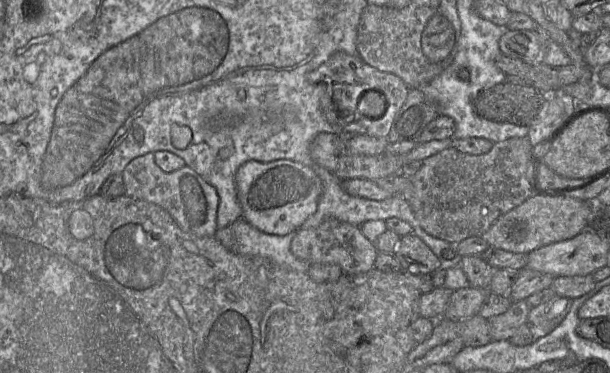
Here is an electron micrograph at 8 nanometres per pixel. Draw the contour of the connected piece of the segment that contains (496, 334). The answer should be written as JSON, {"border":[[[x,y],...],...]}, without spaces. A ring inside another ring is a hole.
{"border":[[[526,300],[512,302],[509,309],[488,320],[492,341],[508,340],[526,321],[531,308]]]}

